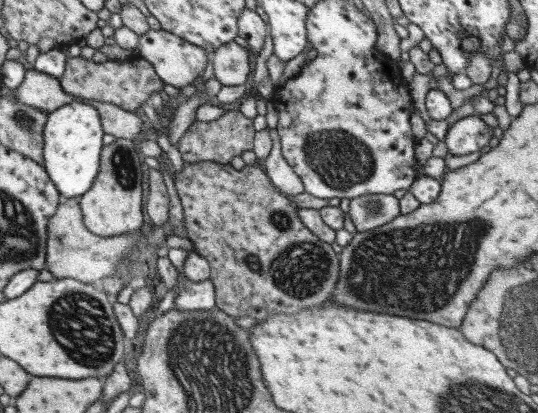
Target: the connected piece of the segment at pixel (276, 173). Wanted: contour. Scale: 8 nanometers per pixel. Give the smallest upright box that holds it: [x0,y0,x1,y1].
[260,127,304,198]

